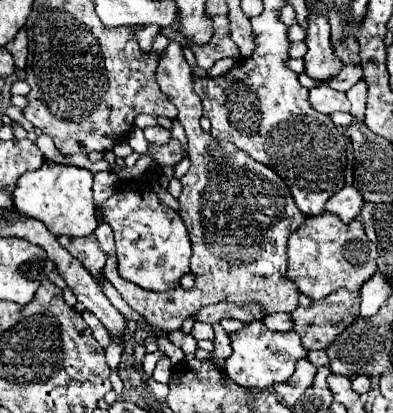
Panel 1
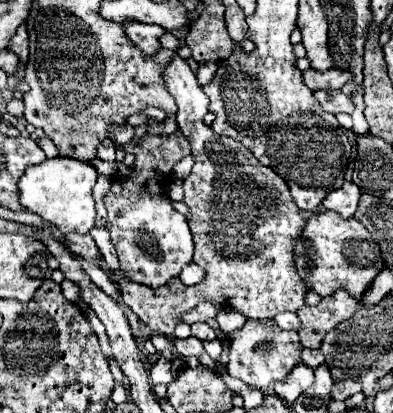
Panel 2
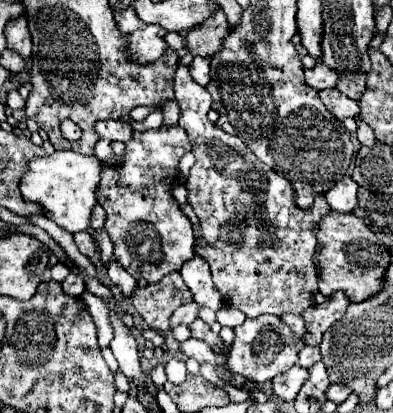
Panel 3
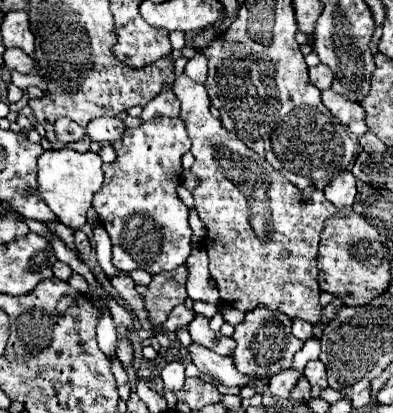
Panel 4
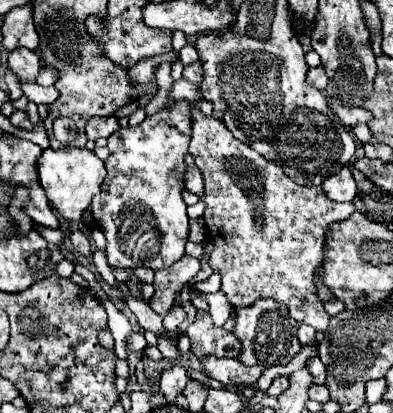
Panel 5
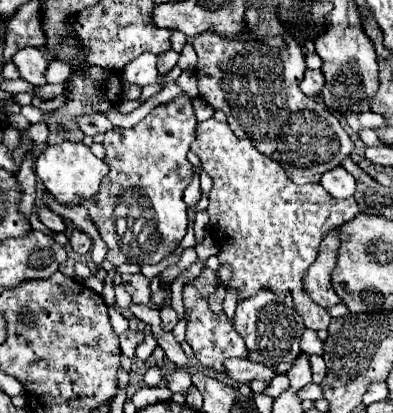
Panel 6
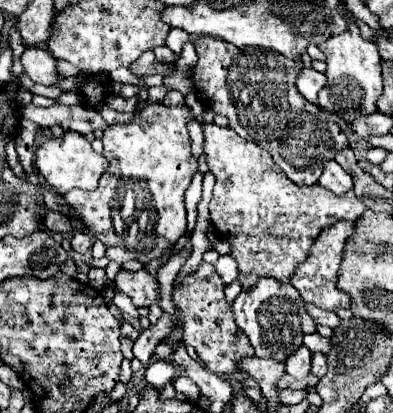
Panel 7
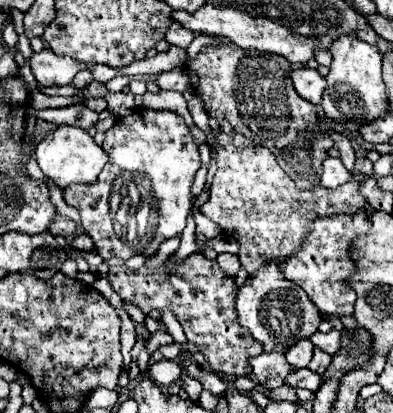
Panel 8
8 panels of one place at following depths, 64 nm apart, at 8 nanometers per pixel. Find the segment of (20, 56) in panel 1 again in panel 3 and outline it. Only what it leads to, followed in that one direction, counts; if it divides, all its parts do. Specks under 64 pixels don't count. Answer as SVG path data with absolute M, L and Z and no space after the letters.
M16 18L8 24L6 28L6 40L8 40L8 48L16 50L24 60L30 56L32 52L32 38L28 36L28 24L26 18Z

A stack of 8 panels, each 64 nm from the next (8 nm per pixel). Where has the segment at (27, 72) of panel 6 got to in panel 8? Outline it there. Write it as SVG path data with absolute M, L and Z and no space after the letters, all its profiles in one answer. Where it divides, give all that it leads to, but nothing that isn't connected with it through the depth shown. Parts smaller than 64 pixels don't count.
M42 50L32 54L30 68L42 86L66 86L88 66L76 64L76 60L68 60L68 56L56 56L50 50Z

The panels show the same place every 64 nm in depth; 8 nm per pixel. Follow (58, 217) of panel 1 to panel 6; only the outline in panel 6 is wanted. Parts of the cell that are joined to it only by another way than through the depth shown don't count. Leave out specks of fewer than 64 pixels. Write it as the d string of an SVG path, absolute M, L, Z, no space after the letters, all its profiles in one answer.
M66 140L58 146L46 146L40 152L36 160L36 174L44 184L44 190L50 192L56 202L66 206L78 206L82 200L88 200L98 192L102 178L108 174L108 166L104 160L96 158L86 144L74 144Z

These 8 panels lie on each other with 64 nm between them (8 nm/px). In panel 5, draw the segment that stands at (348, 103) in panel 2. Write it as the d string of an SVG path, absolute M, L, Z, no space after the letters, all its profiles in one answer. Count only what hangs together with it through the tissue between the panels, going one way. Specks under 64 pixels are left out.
M326 98L328 100L328 106L334 110L334 114L340 118L340 122L344 124L344 126L354 126L354 124L358 124L358 122L366 122L366 120L370 120L372 118L372 114L368 112L368 110L364 110L364 108L360 108L360 106L350 106L350 104L344 104L344 102L340 102L338 98Z

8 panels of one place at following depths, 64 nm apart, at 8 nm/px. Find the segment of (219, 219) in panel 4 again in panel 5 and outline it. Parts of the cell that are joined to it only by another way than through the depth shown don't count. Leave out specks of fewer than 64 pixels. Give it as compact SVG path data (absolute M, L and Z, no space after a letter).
M180 80L174 82L170 96L176 100L186 100L190 104L192 114L192 142L190 142L190 154L194 156L196 168L204 176L204 198L206 204L204 210L204 224L208 228L210 240L224 240L224 244L214 246L210 252L208 264L214 272L220 272L222 286L220 290L226 294L228 302L234 308L252 306L260 298L274 298L276 302L284 304L294 320L306 322L318 332L326 332L330 316L326 314L318 290L314 284L314 272L320 266L322 260L322 246L324 236L328 232L328 226L334 222L346 220L354 212L354 204L336 204L324 196L322 186L300 186L288 176L284 176L282 168L268 162L264 156L260 156L256 150L252 150L248 144L234 138L234 134L224 126L222 120L204 116L200 110L196 110L196 104L202 102L200 86Z

